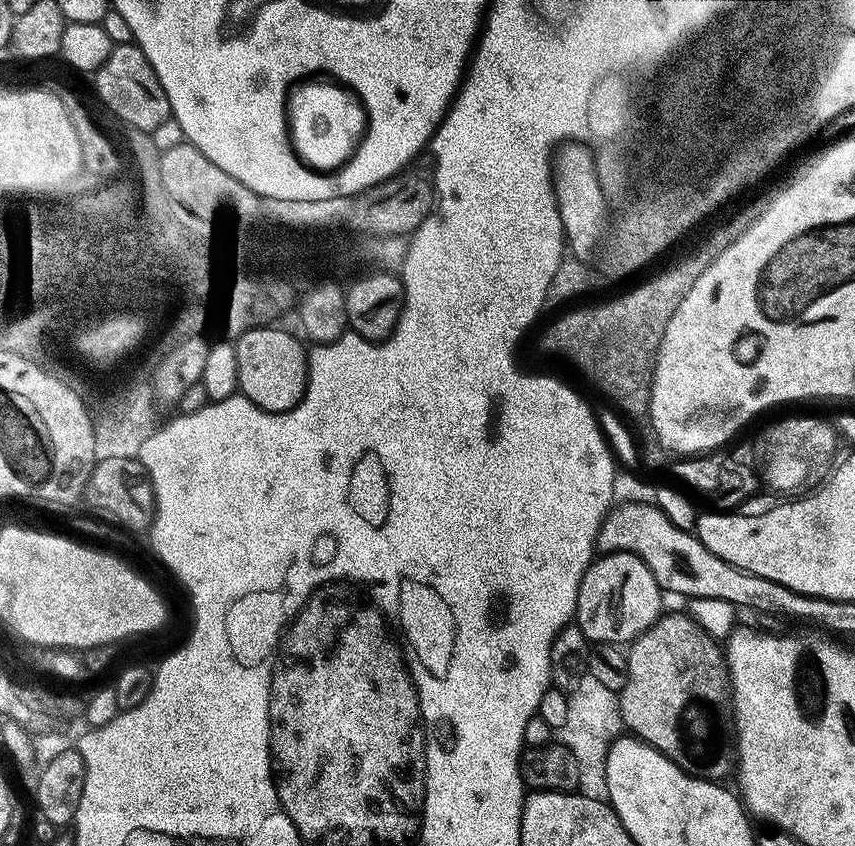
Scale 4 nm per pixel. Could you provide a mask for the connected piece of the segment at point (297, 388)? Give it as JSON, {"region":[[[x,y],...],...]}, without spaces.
{"region":[[[280,326],[249,327],[241,332],[234,340],[239,395],[267,412],[289,412],[308,389],[309,353],[300,345],[301,337],[283,332]]]}

